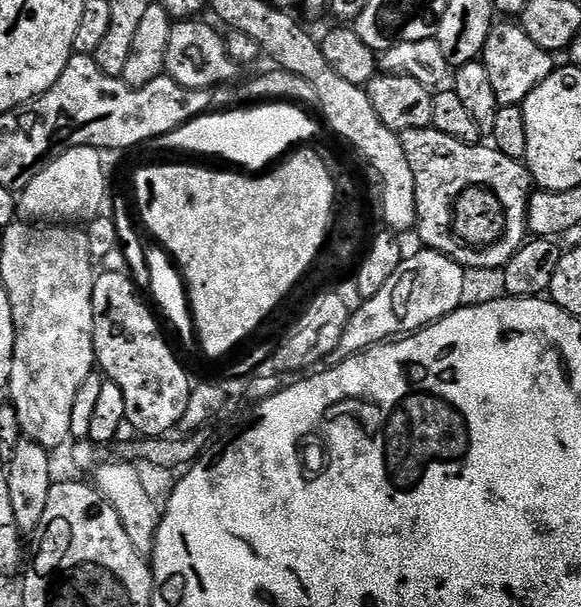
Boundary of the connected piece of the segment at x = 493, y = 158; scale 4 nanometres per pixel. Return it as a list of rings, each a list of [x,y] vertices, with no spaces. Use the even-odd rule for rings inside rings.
[[[429,126],[425,129],[405,129],[398,132],[401,141],[401,149],[405,149],[405,157],[409,157],[409,165],[413,169],[413,182],[417,184],[417,221],[414,234],[419,234],[419,239],[428,251],[436,251],[451,258],[457,265],[463,268],[499,269],[507,266],[507,262],[521,250],[523,244],[528,242],[527,210],[533,190],[531,172],[520,160],[513,157],[505,157],[493,145],[480,145],[479,143],[462,143],[453,137],[445,137],[436,127]],[[467,187],[483,187],[492,191],[497,200],[504,207],[505,225],[503,236],[493,244],[487,246],[468,246],[455,235],[452,230],[452,211],[456,201],[465,193]]]

